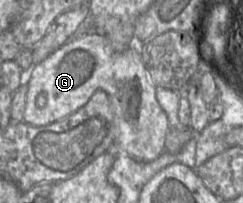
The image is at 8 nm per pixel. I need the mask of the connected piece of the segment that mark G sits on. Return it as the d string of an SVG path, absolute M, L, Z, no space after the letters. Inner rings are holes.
M94 31L77 34L26 73L29 73L29 83L23 116L25 123L41 127L59 121L86 105L97 90L103 90L109 97L114 115L115 143L112 151L124 151L139 162L154 161L165 151L170 125L137 47L118 53L103 35ZM40 93L47 96L44 107L37 105Z

